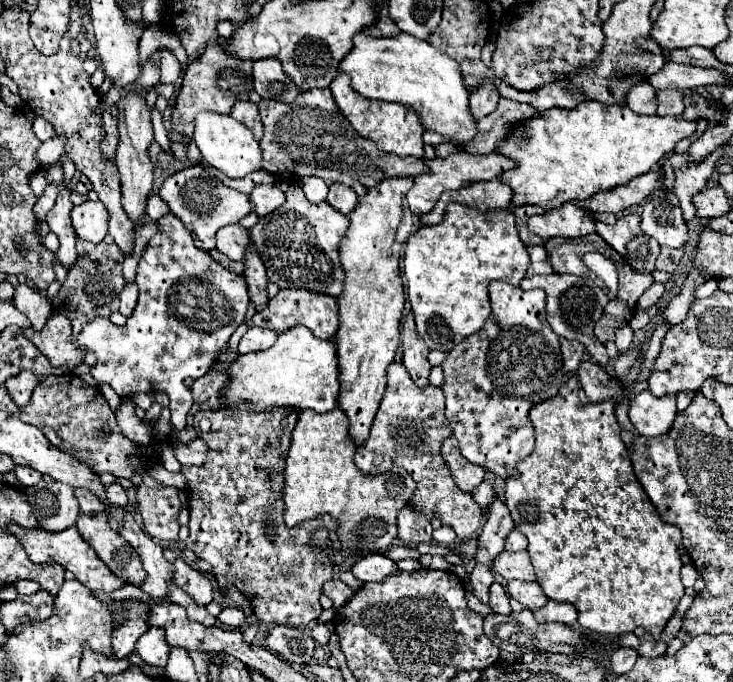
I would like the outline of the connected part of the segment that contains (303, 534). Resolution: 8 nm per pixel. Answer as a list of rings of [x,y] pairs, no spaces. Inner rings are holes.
[[[273,409],[265,413],[221,413],[217,411],[199,411],[195,413],[195,431],[201,437],[209,451],[201,467],[181,467],[183,477],[187,479],[187,497],[189,497],[189,539],[187,549],[205,559],[217,577],[221,589],[227,585],[237,587],[251,603],[253,613],[265,623],[283,623],[283,625],[307,625],[317,621],[321,615],[319,595],[325,581],[333,579],[331,551],[317,553],[311,545],[311,533],[317,529],[327,529],[319,519],[297,525],[297,529],[285,529],[281,525],[281,481],[285,467],[285,453],[289,451],[289,437],[295,429],[299,411],[295,409]]]

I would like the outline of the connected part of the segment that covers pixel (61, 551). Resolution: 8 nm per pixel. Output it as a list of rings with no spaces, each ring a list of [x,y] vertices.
[[[9,525],[9,531],[13,531],[15,537],[19,537],[21,543],[27,545],[27,555],[33,563],[57,563],[63,565],[67,571],[71,571],[75,575],[75,579],[79,579],[85,587],[89,587],[91,591],[103,591],[103,593],[113,593],[117,589],[121,589],[125,583],[125,579],[117,577],[99,557],[97,553],[91,549],[91,545],[83,539],[83,535],[77,531],[77,527],[69,527],[61,533],[49,533],[45,529],[19,529],[19,525]]]

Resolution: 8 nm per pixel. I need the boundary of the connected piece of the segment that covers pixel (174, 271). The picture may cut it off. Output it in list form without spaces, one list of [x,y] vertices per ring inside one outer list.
[[[171,213],[163,215],[157,221],[157,233],[149,239],[143,257],[139,259],[135,279],[139,287],[139,301],[133,315],[123,327],[113,325],[105,317],[97,317],[97,321],[85,325],[85,329],[77,337],[77,343],[83,349],[91,349],[97,355],[97,365],[91,367],[93,379],[99,385],[111,385],[115,393],[123,399],[139,391],[167,393],[171,399],[171,423],[175,429],[185,429],[185,419],[191,409],[193,395],[183,381],[185,377],[203,377],[217,361],[217,353],[225,349],[233,331],[245,321],[245,307],[249,307],[249,295],[243,279],[243,275],[235,275],[221,267],[207,251],[197,249],[193,245],[191,233],[177,217],[173,217]]]

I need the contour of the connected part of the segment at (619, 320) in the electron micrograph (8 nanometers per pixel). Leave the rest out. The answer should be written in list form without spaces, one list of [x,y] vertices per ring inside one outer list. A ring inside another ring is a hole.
[[[625,261],[617,263],[619,273],[619,291],[613,301],[609,301],[607,309],[603,311],[601,319],[595,325],[595,337],[601,343],[613,341],[615,331],[631,321],[631,317],[637,311],[637,299],[643,295],[643,291],[653,283],[653,277],[647,273],[633,273]]]

